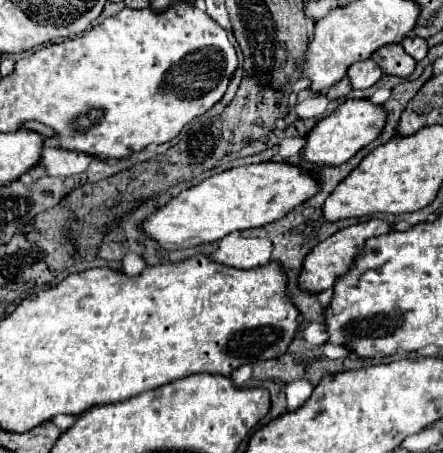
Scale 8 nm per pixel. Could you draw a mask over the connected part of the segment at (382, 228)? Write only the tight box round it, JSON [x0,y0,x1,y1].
[299,219,393,293]

